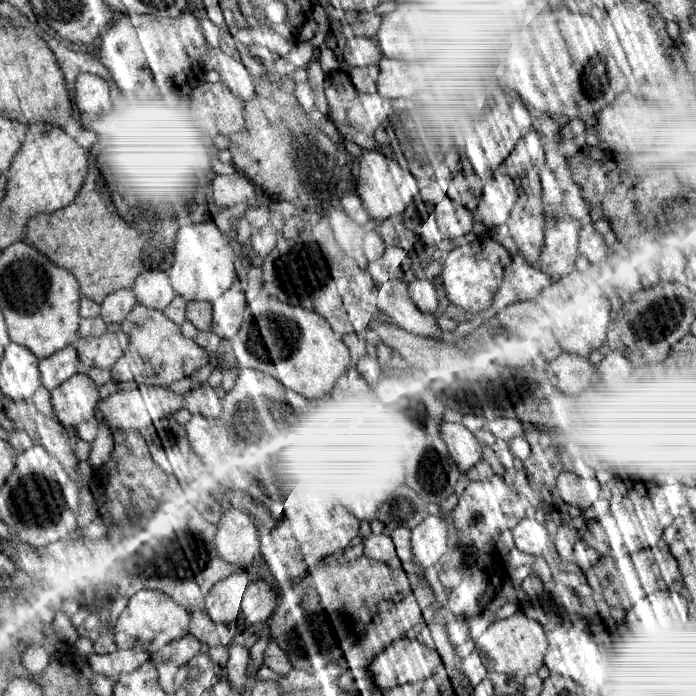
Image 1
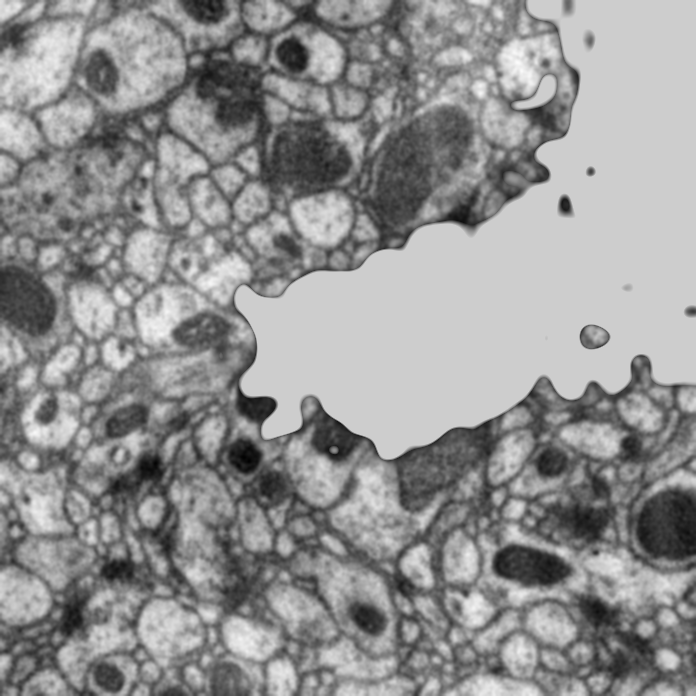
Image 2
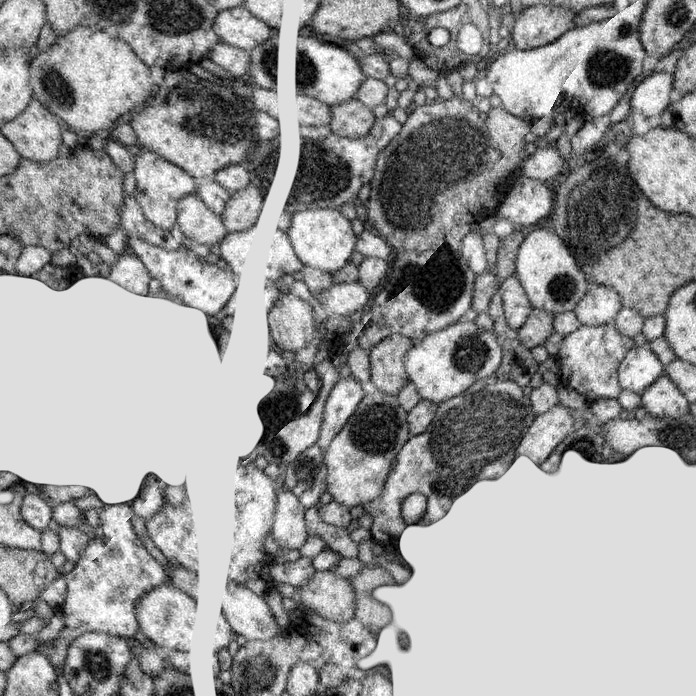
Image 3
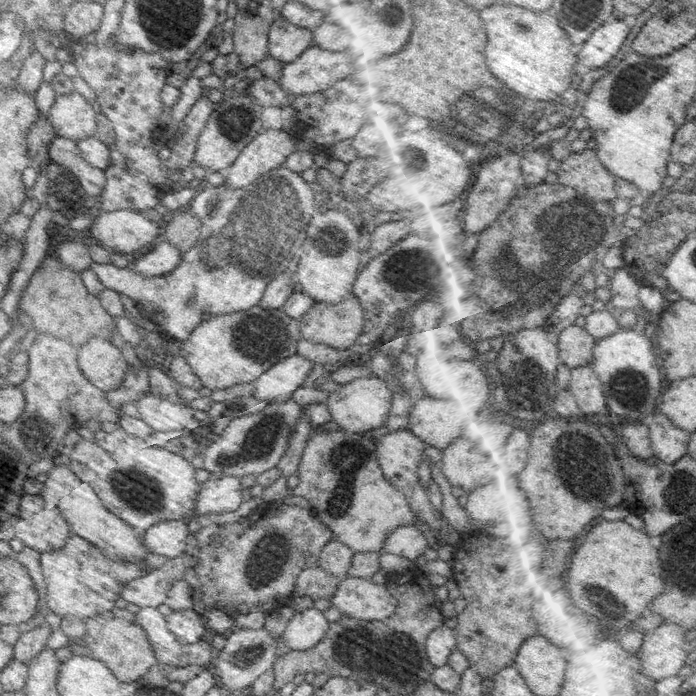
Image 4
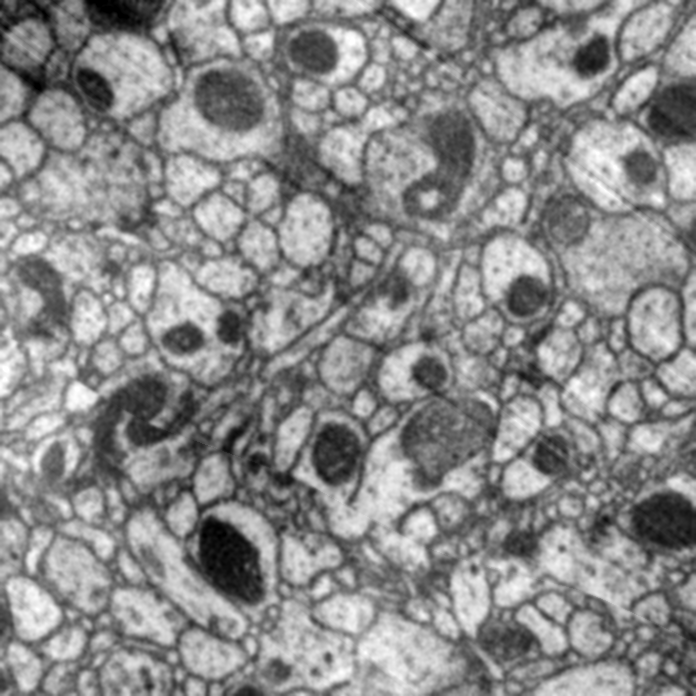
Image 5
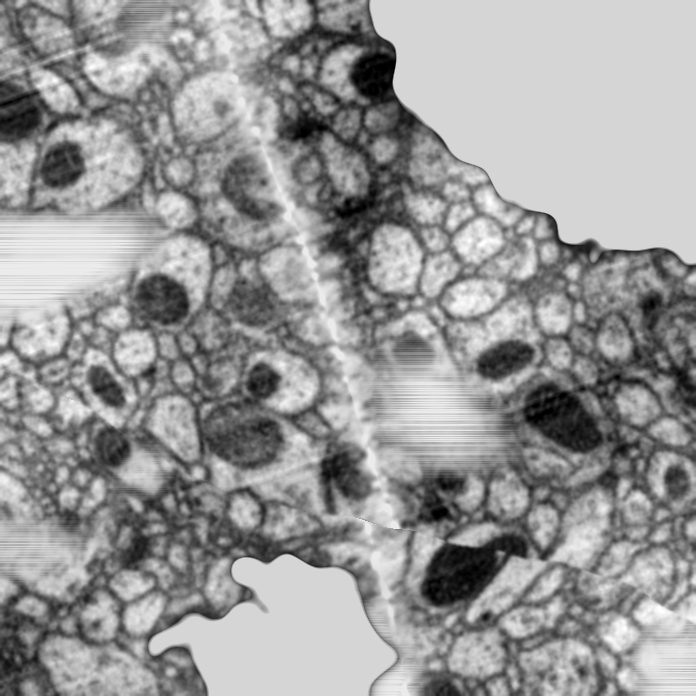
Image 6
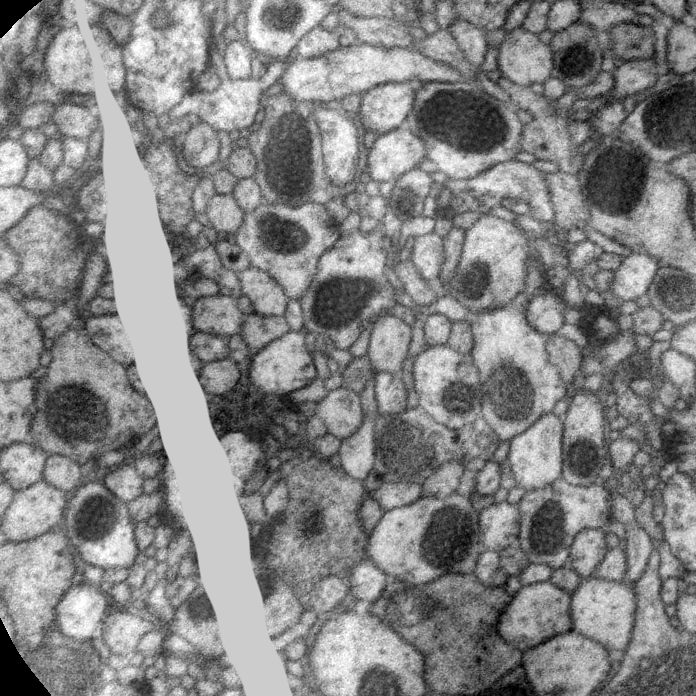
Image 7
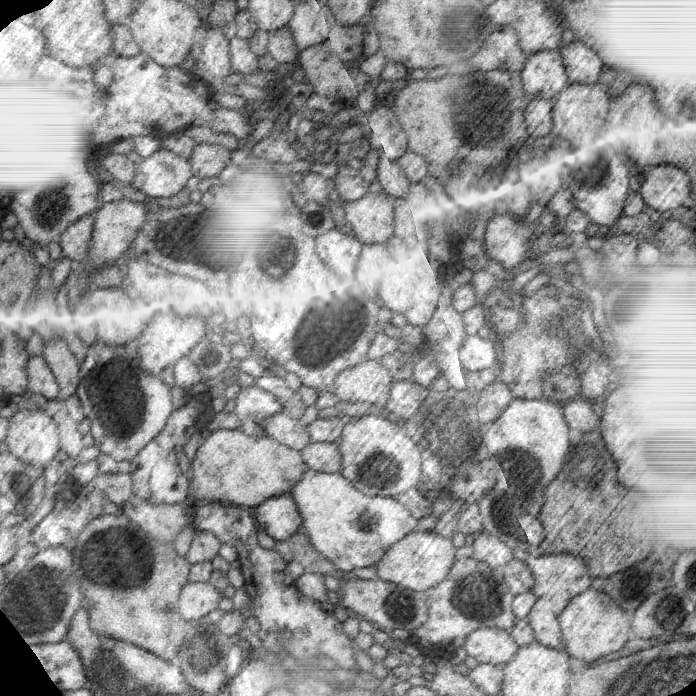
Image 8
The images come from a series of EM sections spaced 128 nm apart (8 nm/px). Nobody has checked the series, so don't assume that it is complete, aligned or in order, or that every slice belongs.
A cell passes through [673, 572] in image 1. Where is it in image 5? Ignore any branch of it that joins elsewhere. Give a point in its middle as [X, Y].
[70, 566]

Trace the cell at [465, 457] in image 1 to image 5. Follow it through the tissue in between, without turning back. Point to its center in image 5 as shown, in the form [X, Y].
[213, 483]

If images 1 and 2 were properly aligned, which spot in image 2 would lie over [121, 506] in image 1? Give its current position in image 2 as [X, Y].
[591, 526]

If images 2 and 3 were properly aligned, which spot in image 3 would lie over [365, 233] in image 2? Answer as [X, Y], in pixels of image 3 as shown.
[367, 247]

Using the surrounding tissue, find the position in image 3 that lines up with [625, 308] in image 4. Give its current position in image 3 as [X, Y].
[395, 70]

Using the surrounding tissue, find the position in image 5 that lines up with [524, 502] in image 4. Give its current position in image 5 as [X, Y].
[191, 155]

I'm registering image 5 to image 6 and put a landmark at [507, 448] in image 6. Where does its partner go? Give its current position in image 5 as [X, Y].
[192, 429]

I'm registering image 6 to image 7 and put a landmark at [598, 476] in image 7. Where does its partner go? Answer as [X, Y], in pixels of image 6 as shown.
[86, 448]

